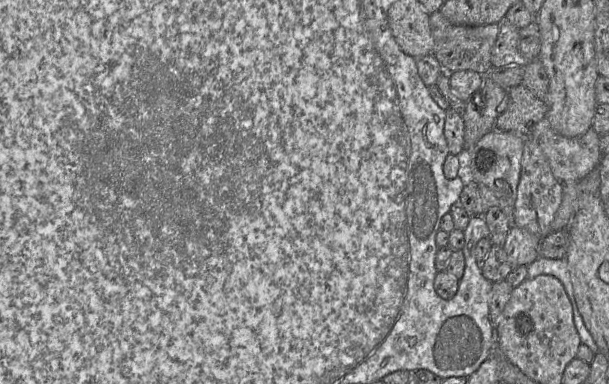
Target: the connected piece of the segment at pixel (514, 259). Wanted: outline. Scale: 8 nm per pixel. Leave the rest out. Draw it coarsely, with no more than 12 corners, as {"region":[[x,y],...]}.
{"region":[[512,226],[502,249],[513,266],[538,258],[542,238]]}

